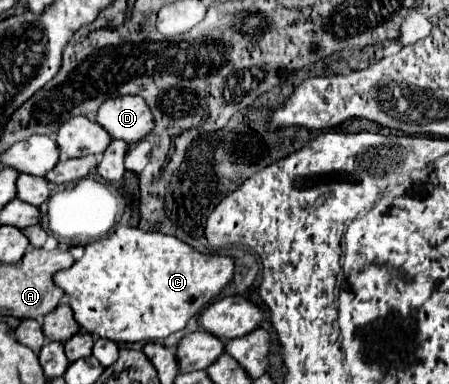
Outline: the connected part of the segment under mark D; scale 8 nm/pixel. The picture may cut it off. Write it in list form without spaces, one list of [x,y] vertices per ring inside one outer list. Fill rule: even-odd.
[[[122,95],[104,101],[98,109],[96,123],[100,123],[112,139],[122,139],[128,145],[144,139],[154,127],[152,113],[138,95]]]

